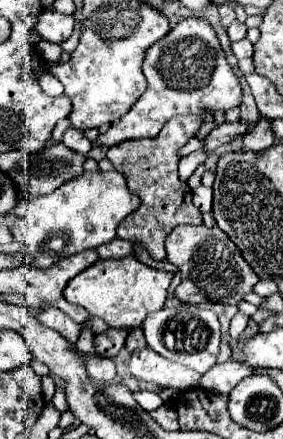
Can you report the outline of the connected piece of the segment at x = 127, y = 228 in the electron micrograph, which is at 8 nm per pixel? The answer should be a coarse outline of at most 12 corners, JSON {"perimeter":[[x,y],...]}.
{"perimeter":[[203,119],[109,147],[141,205],[117,229],[155,261],[177,225],[203,225],[177,175],[177,151]]}

